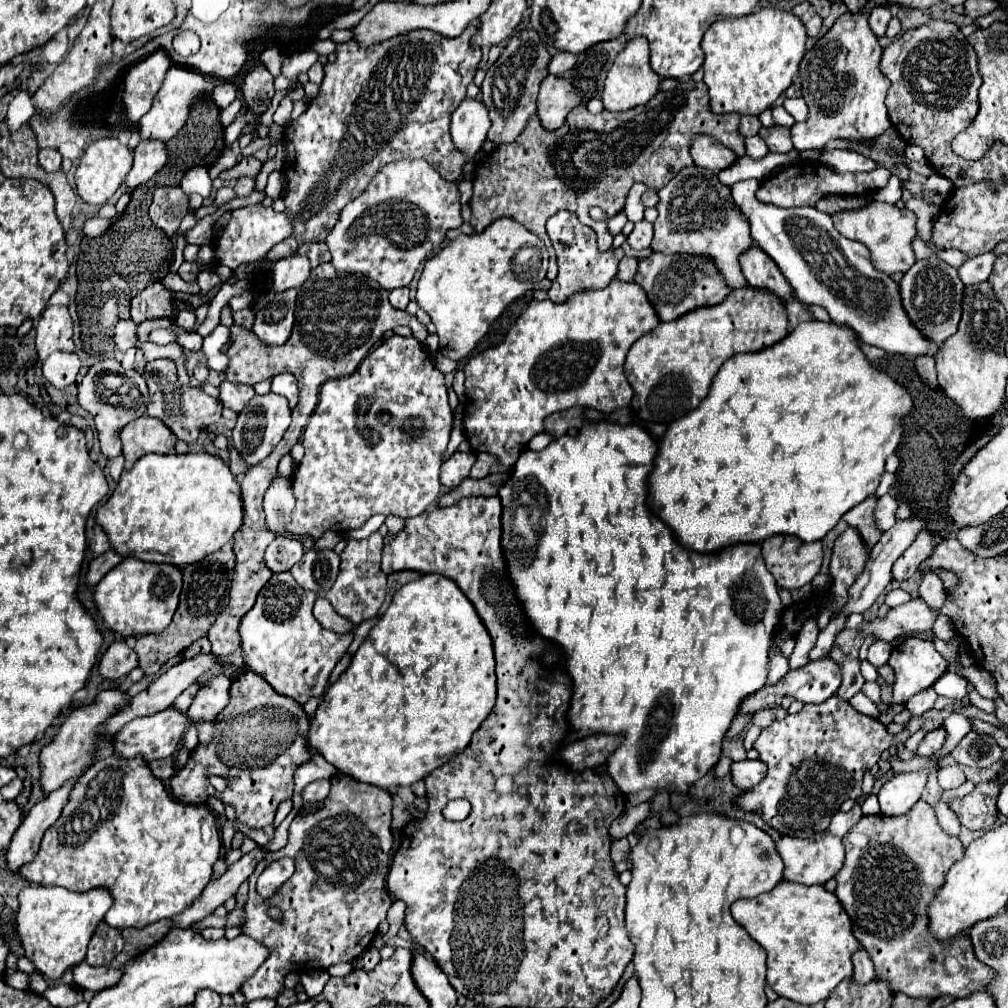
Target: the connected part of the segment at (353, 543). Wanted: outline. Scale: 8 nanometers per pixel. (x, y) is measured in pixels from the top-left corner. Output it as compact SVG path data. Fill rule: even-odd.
M374 532L372 536L368 536L364 540L348 540L344 552L340 554L342 556L340 574L338 574L332 590L324 592L324 598L334 606L334 610L356 626L368 618L374 618L384 602L386 576L380 570L382 546L384 546L384 538L378 532Z

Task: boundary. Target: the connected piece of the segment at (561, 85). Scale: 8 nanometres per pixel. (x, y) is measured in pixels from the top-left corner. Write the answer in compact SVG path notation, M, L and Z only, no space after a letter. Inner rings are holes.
M618 36L618 38L608 40L608 42L600 42L600 44L592 46L592 48L588 48L588 50L584 50L584 52L578 56L576 66L570 68L568 72L564 72L562 76L546 76L546 78L542 80L540 94L538 94L538 102L536 102L536 104L538 104L536 114L538 114L538 118L540 118L542 128L546 128L546 130L550 130L550 132L552 132L552 130L558 130L558 128L564 124L568 112L570 112L574 106L586 104L590 98L594 98L594 96L600 94L602 84L604 84L604 78L606 78L606 74L608 74L612 62L614 62L614 58L616 58L616 54L624 48L624 44L626 44L626 38L624 38L624 36Z

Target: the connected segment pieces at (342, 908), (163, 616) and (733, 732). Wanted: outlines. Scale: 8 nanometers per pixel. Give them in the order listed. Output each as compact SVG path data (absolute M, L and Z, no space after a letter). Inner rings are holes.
M334 774L330 778L330 794L322 802L322 808L296 816L288 828L288 844L258 862L254 874L248 878L250 896L244 908L246 922L242 932L264 942L270 948L270 956L242 986L246 1002L276 998L284 988L284 976L288 972L326 970L336 962L352 962L372 944L378 924L386 920L392 904L386 890L390 850L394 844L390 810L392 796L386 790ZM282 856L290 856L296 862L296 872L270 900L264 900L256 892L256 878L268 864ZM268 904L282 910L282 924L266 914Z
M124 558L116 570L110 570L94 590L94 604L102 620L120 636L160 634L172 620L182 588L180 568L170 564L150 564L136 558Z
M742 714L742 716L736 716L734 720L732 720L732 724L730 724L730 730L726 732L726 738L734 738L734 736L738 736L746 726L748 726L748 722L752 720L752 714Z

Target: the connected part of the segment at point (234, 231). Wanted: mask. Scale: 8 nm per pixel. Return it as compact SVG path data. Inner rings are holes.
M262 204L236 208L232 210L232 218L224 232L214 240L214 266L228 266L230 270L236 270L240 264L262 260L272 246L286 240L290 234L292 224L288 222L286 214L278 214Z

